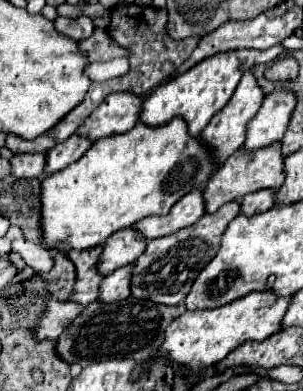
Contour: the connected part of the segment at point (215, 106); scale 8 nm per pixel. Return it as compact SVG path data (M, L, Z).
M279 44L269 50L233 50L233 54L215 54L213 58L207 58L205 62L193 66L193 70L187 70L171 82L163 82L161 86L157 86L157 90L153 90L153 94L143 100L139 122L147 126L163 126L171 122L175 116L179 116L187 122L189 134L199 136L203 128L211 122L211 118L229 102L243 72L259 62L273 61L283 50Z

